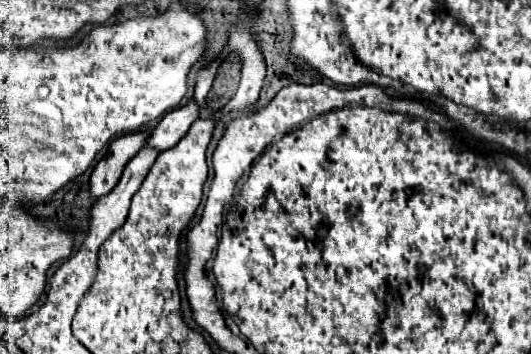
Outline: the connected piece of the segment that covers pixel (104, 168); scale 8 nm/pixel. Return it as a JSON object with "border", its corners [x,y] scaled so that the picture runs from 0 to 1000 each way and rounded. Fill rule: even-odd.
{"border":[[[247,373],[209,401],[205,429],[186,452],[171,492],[171,559],[183,565],[190,554],[202,554],[217,531],[235,463],[269,418],[269,390],[277,390],[277,373]]]}

